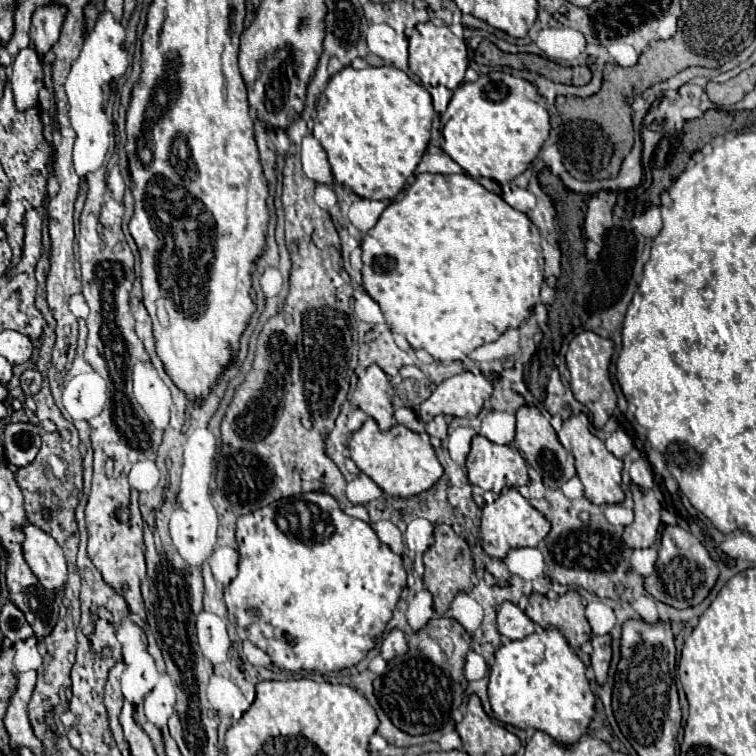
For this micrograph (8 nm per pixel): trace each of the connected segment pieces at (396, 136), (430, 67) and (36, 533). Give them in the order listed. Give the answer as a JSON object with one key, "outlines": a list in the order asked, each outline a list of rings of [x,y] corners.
{"outlines":[[[[347,66],[329,80],[319,98],[313,136],[325,148],[333,176],[339,184],[349,186],[361,198],[393,200],[403,190],[409,176],[413,176],[423,152],[427,150],[431,124],[436,115],[431,94],[419,82],[409,78],[407,72],[393,66],[369,66],[363,70]]],[[[433,22],[417,24],[413,36],[408,38],[409,70],[419,76],[425,86],[443,84],[455,90],[467,70],[467,46],[463,38],[457,38],[447,26],[435,26]]],[[[25,524],[25,542],[23,542],[25,562],[31,572],[37,576],[43,588],[53,594],[61,594],[67,584],[67,564],[59,544],[41,532],[39,528]]]]}

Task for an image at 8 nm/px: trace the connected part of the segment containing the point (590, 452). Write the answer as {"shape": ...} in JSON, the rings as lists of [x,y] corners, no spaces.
{"shape":[[[584,413],[573,415],[563,422],[563,428],[559,430],[561,444],[575,456],[575,468],[577,476],[583,482],[585,498],[589,498],[593,504],[617,504],[623,502],[623,490],[621,490],[621,468],[623,462],[615,458],[605,444],[589,432],[590,422]]]}

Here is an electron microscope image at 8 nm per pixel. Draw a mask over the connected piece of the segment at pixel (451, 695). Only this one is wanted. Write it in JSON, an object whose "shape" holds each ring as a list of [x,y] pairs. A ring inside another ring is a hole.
{"shape":[[[437,618],[409,638],[407,654],[387,662],[387,670],[375,678],[373,686],[383,712],[399,730],[413,736],[421,736],[441,730],[453,718],[453,712],[461,706],[461,696],[467,688],[463,664],[469,648],[471,636],[463,630],[463,626],[457,620]],[[443,636],[449,636],[455,644],[449,656],[441,650],[437,642],[437,638]]]}

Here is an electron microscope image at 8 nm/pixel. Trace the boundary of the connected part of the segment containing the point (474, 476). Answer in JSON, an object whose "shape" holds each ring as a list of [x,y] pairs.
{"shape":[[[477,434],[465,462],[467,478],[481,490],[501,492],[505,486],[527,486],[527,464],[517,448],[499,446]]]}

